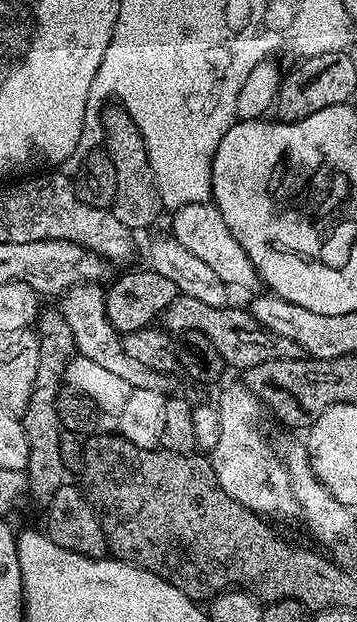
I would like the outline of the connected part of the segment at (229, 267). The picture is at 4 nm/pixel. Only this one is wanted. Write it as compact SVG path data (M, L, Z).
M214 203L181 206L174 209L172 216L175 217L171 220L170 235L174 236L177 242L181 242L181 246L185 246L185 250L189 250L197 258L201 258L201 262L205 262L205 266L209 266L213 270L213 274L217 274L217 278L221 278L221 282L225 282L232 289L251 288L257 284L255 268L249 262L245 250L241 250L237 238L233 238L233 234L229 234L225 220L221 218Z

